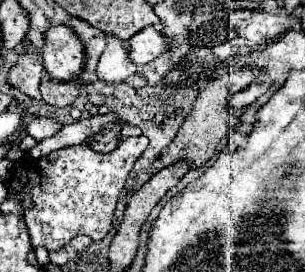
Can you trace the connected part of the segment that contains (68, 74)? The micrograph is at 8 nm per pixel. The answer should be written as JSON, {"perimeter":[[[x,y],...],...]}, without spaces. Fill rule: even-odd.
{"perimeter":[[[53,26],[43,46],[43,68],[59,82],[73,82],[83,72],[83,44],[67,26]]]}

